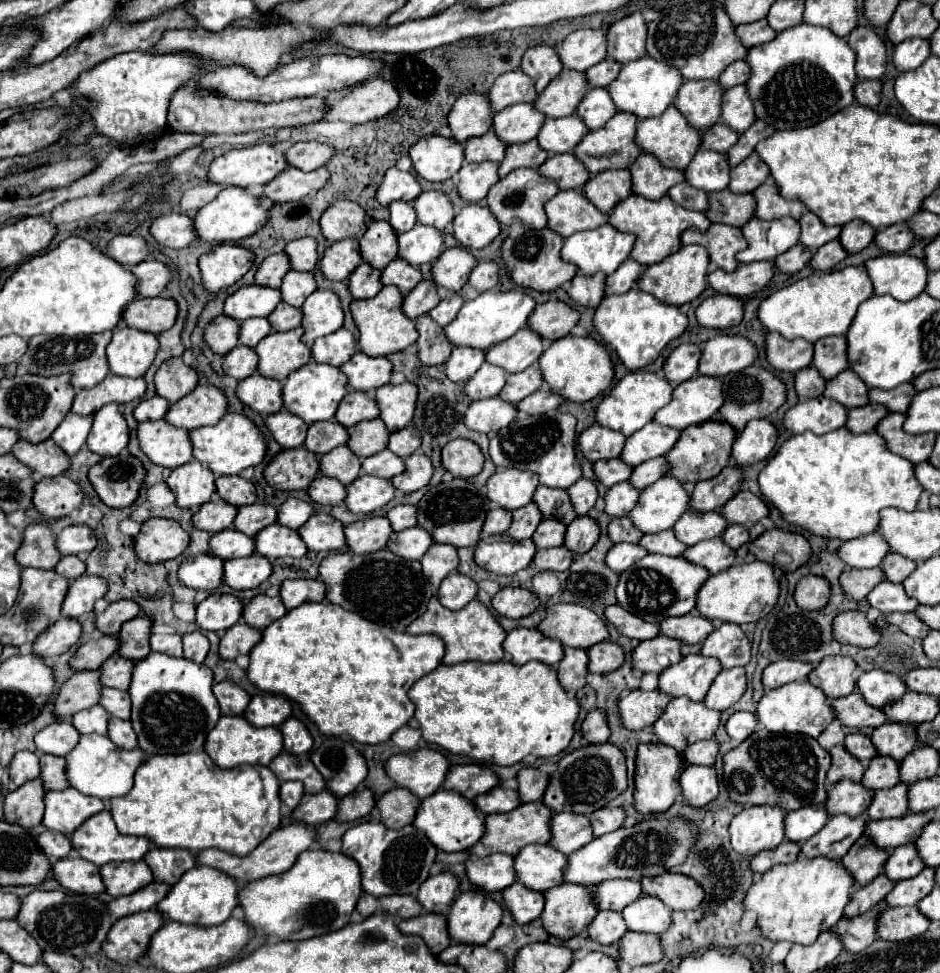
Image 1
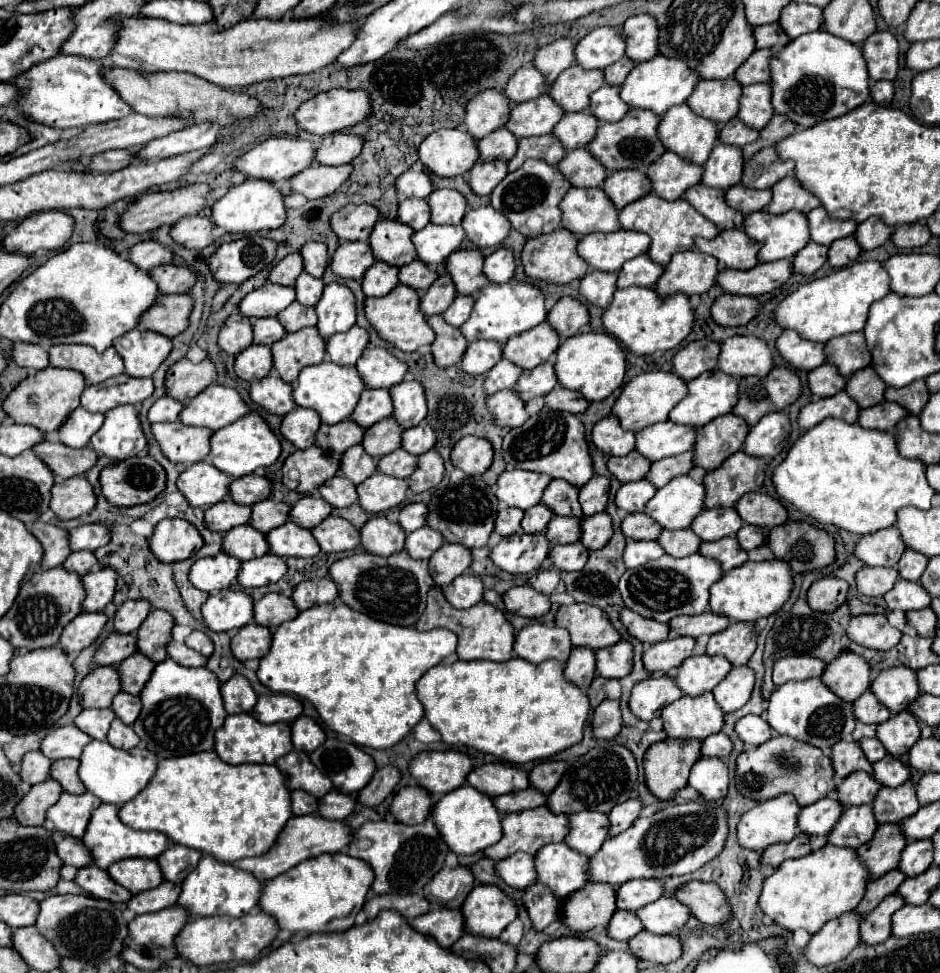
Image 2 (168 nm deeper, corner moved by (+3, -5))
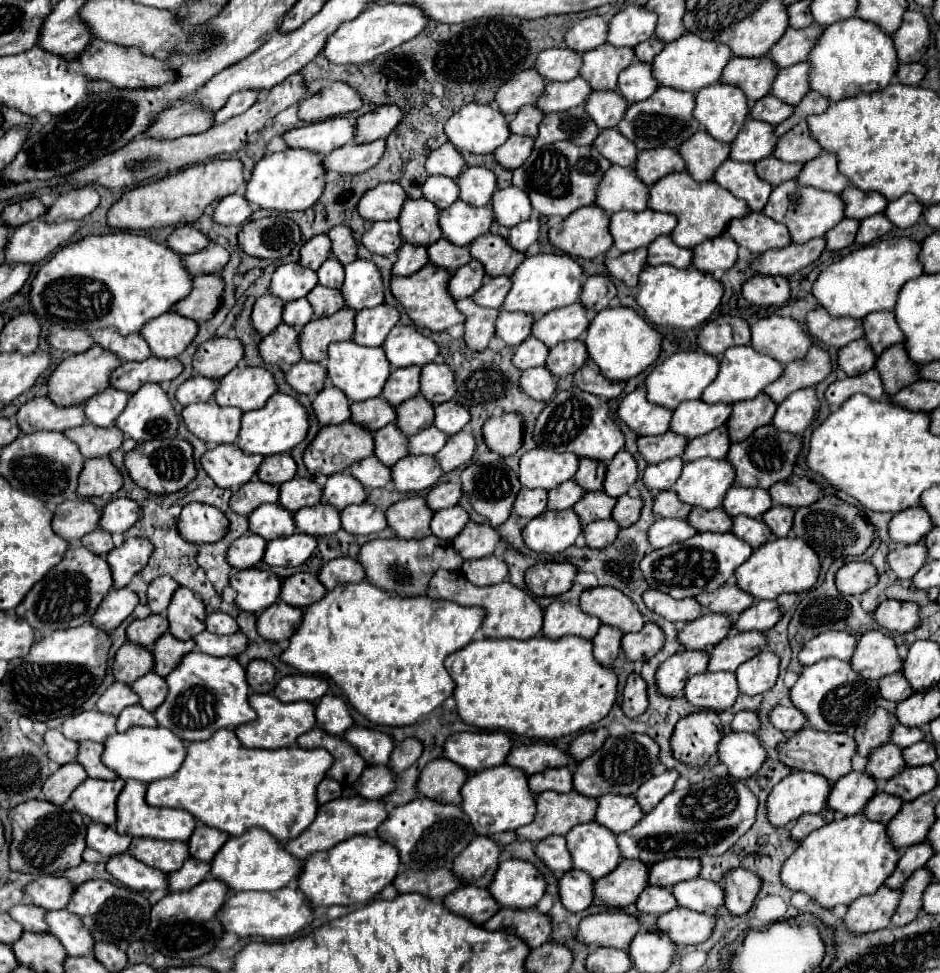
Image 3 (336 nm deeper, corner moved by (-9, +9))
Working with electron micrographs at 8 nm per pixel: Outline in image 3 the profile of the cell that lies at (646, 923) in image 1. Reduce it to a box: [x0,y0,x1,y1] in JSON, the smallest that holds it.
[673,878,725,914]

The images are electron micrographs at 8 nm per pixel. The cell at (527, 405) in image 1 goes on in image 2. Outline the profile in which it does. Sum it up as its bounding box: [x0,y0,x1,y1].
[545,386,589,414]

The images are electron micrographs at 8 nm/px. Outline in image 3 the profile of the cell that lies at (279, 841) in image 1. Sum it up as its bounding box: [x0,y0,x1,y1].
[285,796,389,860]

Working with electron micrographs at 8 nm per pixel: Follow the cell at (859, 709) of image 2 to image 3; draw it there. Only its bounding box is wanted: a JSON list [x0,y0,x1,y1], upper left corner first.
[879,672,913,702]

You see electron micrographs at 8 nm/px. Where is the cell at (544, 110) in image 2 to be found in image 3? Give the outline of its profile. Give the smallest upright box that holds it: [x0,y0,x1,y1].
[537,76,593,112]

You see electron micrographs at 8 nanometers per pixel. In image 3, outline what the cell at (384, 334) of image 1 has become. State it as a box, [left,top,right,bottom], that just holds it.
[391,264,465,332]

